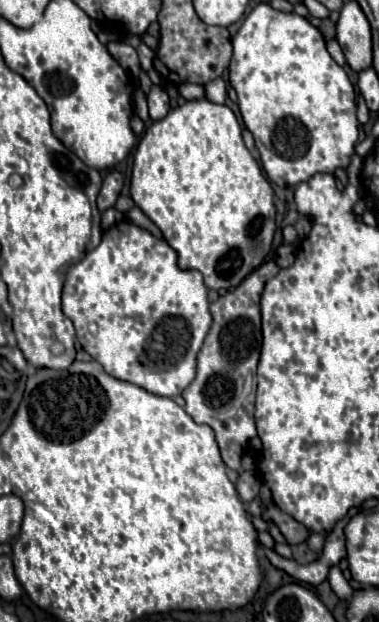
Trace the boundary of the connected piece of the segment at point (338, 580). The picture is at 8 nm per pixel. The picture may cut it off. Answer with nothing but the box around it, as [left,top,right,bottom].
[329,567,351,599]

